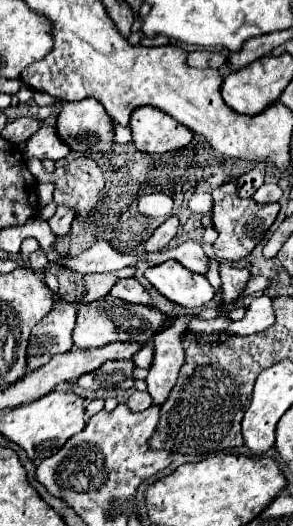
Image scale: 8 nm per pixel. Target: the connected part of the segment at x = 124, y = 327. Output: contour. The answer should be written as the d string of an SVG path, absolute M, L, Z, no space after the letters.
M106 295L104 299L80 305L72 337L74 337L74 345L80 349L104 347L104 345L116 343L116 341L132 341L132 343L146 345L146 343L154 341L154 337L160 331L164 331L168 325L170 325L170 317L154 307L134 305L134 303L120 301L112 295Z

